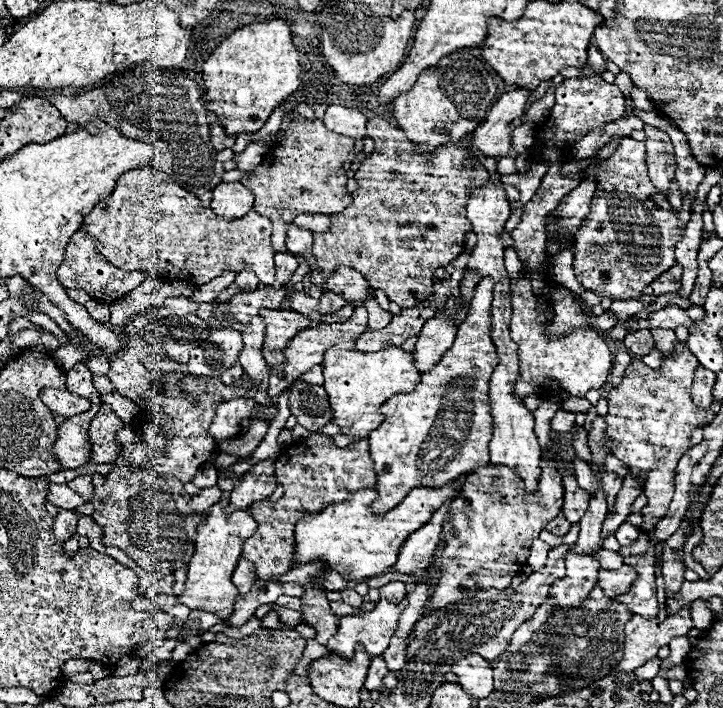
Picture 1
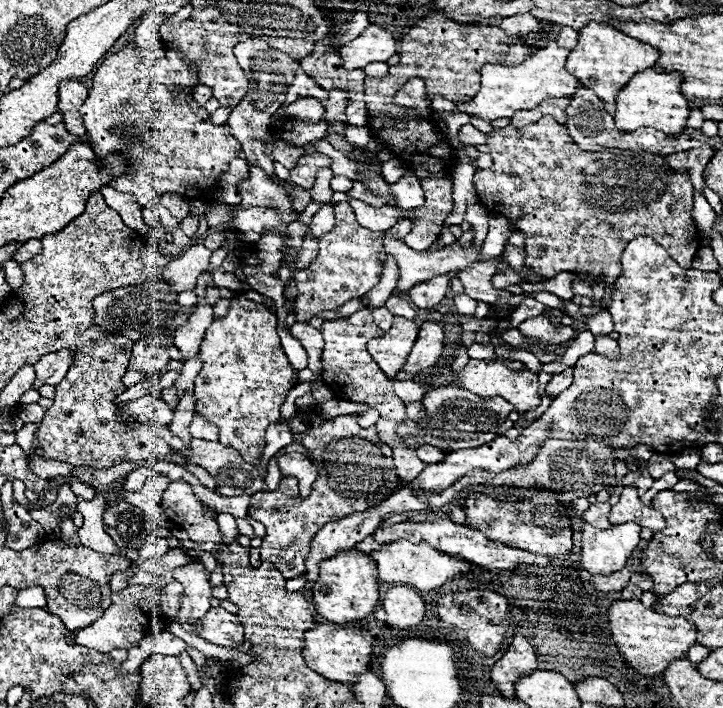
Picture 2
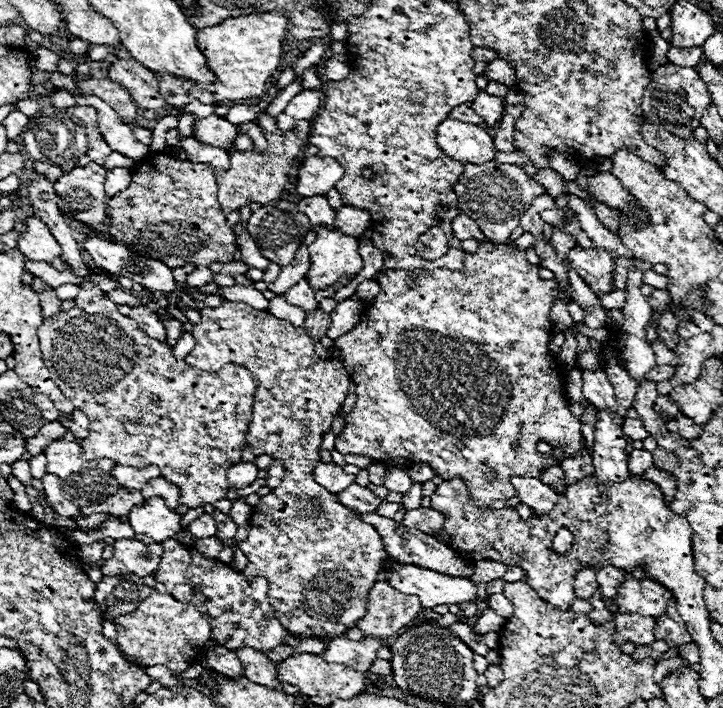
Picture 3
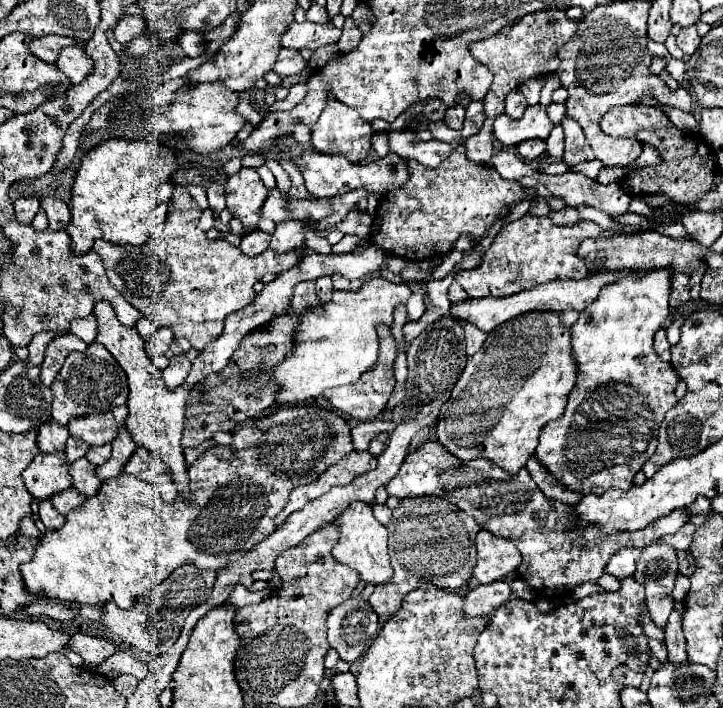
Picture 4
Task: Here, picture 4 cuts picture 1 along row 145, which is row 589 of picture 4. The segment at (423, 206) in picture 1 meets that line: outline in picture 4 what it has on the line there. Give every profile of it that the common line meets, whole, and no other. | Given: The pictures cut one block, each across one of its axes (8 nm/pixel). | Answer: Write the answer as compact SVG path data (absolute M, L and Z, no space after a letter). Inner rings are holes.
M402 498L392 514L394 522L394 544L388 544L390 564L394 568L392 580L375 586L368 598L374 612L380 616L382 624L398 610L404 596L426 582L438 588L460 590L472 578L472 568L476 564L474 538L478 534L478 524L472 516L462 514L454 504L442 498Z

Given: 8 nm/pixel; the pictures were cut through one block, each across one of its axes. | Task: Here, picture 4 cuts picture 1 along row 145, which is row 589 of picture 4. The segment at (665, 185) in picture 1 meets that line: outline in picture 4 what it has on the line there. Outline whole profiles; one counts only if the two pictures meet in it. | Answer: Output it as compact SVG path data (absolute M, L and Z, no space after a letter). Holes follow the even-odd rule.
M654 542L644 548L642 556L636 562L634 578L646 588L646 606L652 622L658 628L666 626L666 620L672 612L672 588L678 574L678 558L672 546Z

